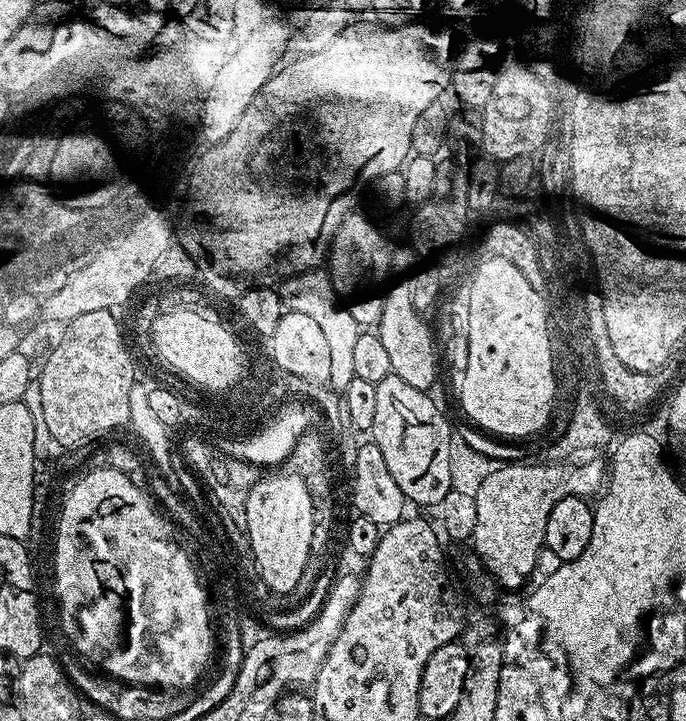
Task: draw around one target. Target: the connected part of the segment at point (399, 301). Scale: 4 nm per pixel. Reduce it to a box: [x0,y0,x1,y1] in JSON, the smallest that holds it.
[378,283,437,392]

